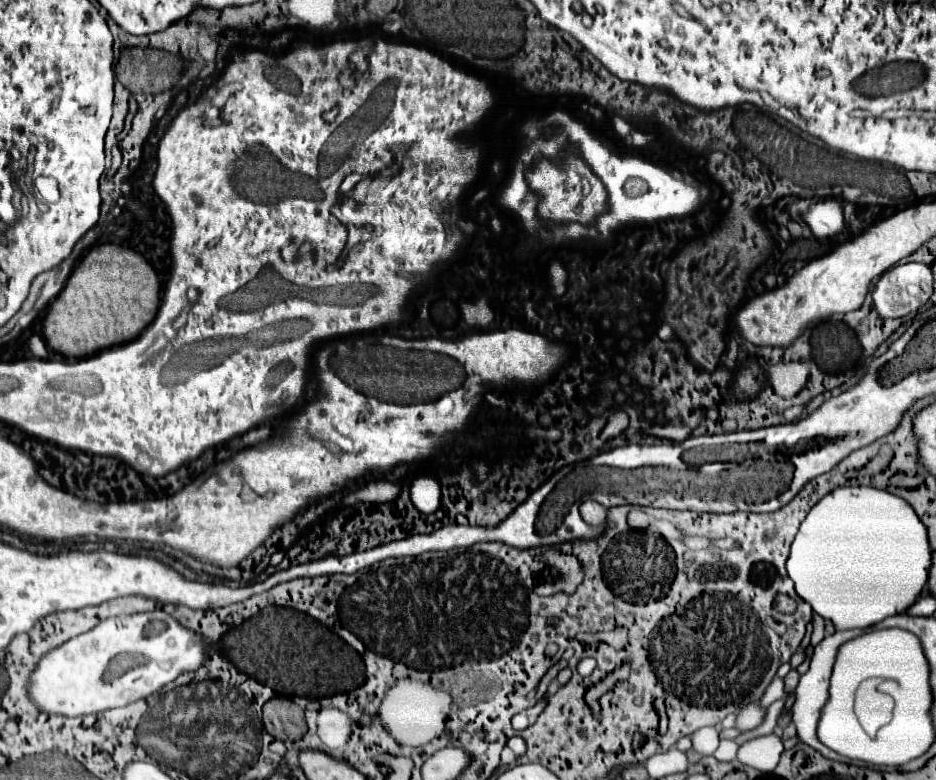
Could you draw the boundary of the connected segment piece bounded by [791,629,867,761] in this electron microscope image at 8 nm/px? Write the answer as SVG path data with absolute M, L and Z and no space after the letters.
M845 629L845 631L835 631L833 635L827 635L817 647L813 647L813 655L811 655L811 665L809 665L809 671L805 675L801 675L799 679L799 685L795 689L795 703L791 707L791 715L793 715L793 723L797 727L797 737L799 741L803 741L805 745L817 749L823 757L827 759L833 759L833 761L841 761L843 757L831 749L827 749L825 745L821 745L821 741L815 737L815 729L817 729L817 719L819 719L819 713L821 713L821 707L825 705L827 701L827 689L829 689L829 677L831 677L831 669L833 669L833 661L835 661L835 655L837 655L837 649L839 645L843 645L845 641L857 637L857 635L863 635L867 633L867 629Z

